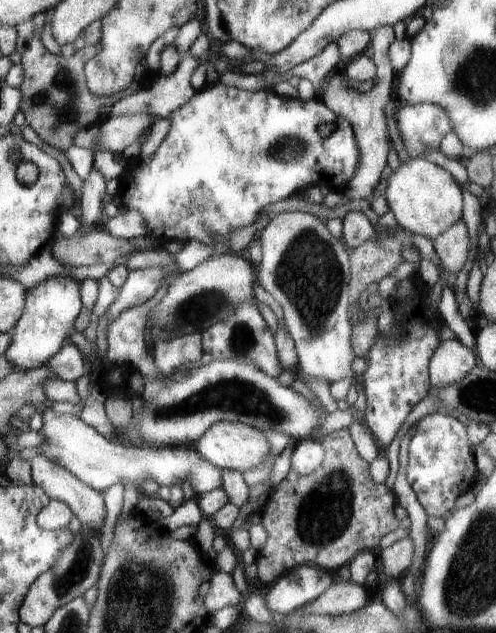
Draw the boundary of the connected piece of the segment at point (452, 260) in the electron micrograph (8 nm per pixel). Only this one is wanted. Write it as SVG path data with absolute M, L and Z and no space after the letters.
M465 222L456 223L446 233L433 240L441 263L451 273L459 273L469 255L469 233Z

